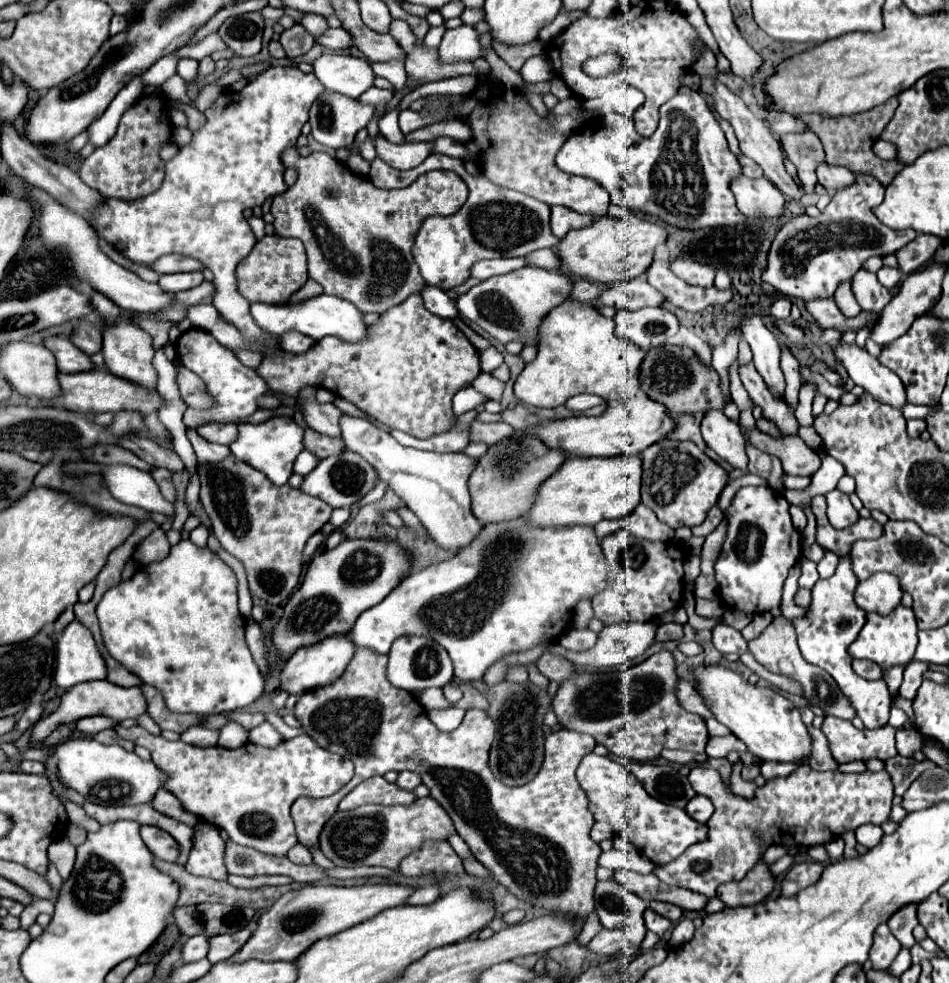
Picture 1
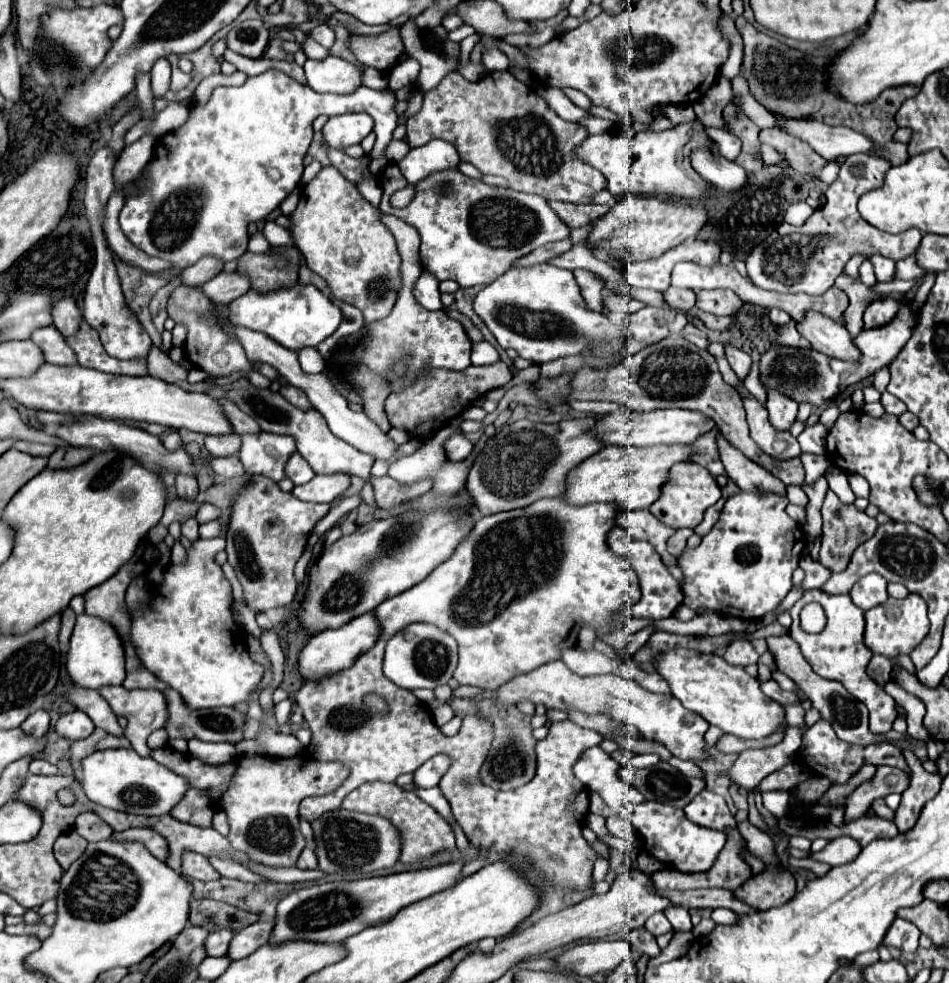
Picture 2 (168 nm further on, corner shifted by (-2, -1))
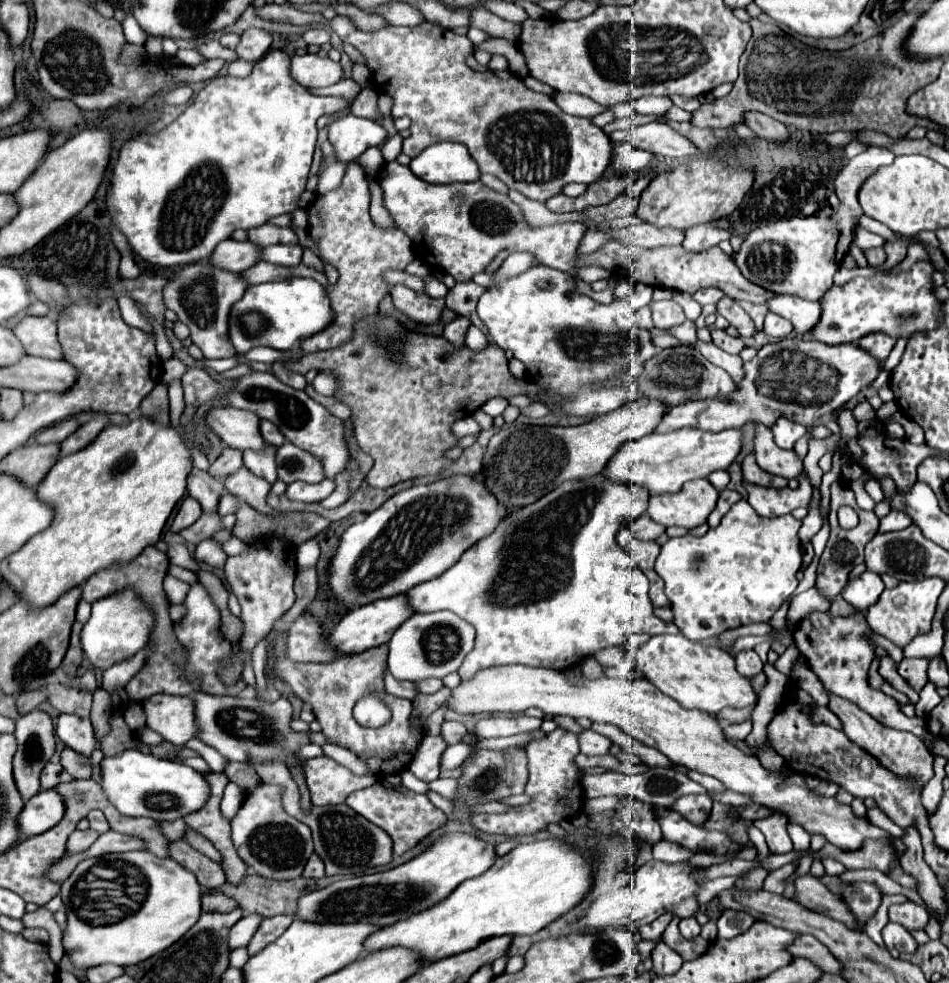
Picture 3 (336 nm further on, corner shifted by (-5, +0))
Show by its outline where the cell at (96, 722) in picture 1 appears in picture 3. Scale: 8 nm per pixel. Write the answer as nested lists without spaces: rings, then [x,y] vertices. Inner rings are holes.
[[[59,715],[57,727],[55,727],[57,737],[77,753],[91,755],[97,749],[97,741],[93,737],[93,727],[89,719],[81,719],[75,715]]]

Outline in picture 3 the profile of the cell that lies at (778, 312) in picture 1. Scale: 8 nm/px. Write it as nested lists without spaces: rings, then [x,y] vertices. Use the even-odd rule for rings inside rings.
[[[767,313],[765,317],[765,333],[771,335],[771,337],[777,337],[777,339],[783,339],[787,337],[791,331],[793,331],[793,325],[781,317],[777,317],[775,313]]]

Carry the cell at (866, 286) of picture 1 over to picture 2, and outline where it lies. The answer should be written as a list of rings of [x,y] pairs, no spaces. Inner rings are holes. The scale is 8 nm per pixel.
[[[882,298],[872,302],[864,312],[864,330],[890,324],[896,318],[898,310],[900,310],[900,304],[892,298]]]

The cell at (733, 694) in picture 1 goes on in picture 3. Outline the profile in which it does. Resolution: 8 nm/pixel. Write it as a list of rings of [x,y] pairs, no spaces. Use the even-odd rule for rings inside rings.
[[[655,635],[651,637],[635,657],[637,669],[643,671],[657,689],[673,697],[685,709],[701,709],[709,715],[721,713],[725,707],[745,709],[753,707],[759,699],[753,693],[751,677],[741,677],[735,669],[735,659],[719,647],[705,647],[679,635]]]

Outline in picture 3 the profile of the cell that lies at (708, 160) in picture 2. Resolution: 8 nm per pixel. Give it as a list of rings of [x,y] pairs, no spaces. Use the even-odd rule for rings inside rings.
[[[647,123],[641,127],[635,127],[627,133],[627,141],[643,151],[663,155],[663,157],[689,157],[697,155],[699,149],[693,141],[677,133],[673,127],[663,123]]]

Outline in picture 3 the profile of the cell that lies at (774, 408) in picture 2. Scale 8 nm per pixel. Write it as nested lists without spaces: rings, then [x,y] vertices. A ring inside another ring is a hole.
[[[781,417],[781,421],[777,421],[777,425],[773,425],[775,443],[783,449],[793,449],[795,441],[799,437],[803,437],[805,433],[807,433],[807,429],[803,425],[797,425],[795,421],[785,421],[785,417]]]

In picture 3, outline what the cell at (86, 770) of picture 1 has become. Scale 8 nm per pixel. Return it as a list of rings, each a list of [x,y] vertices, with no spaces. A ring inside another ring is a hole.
[[[127,749],[113,757],[103,757],[99,769],[99,785],[103,793],[123,815],[173,821],[201,809],[209,797],[209,785],[201,773],[183,765],[181,761],[143,755],[137,749]]]

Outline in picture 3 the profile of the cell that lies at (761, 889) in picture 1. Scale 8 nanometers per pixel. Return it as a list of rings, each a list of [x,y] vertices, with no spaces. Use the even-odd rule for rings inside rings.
[[[805,875],[805,877],[795,879],[793,901],[801,903],[805,909],[811,909],[815,913],[823,913],[831,919],[837,919],[837,921],[845,923],[849,929],[857,929],[857,921],[853,921],[855,917],[849,913],[847,905],[841,901],[841,897],[829,893],[819,883],[819,879],[815,879],[813,875]]]

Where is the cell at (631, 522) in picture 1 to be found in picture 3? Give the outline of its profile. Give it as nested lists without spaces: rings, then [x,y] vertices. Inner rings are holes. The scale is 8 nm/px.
[[[643,513],[633,519],[631,531],[633,531],[633,537],[637,537],[641,541],[651,541],[651,539],[657,539],[659,535],[665,533],[665,525],[655,523],[647,513]]]

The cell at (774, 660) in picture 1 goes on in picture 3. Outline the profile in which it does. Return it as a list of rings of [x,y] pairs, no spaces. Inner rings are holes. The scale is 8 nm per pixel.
[[[827,691],[827,697],[829,697],[829,705],[827,707],[843,723],[843,733],[855,745],[859,745],[861,749],[865,749],[867,753],[871,753],[883,767],[891,769],[897,775],[911,775],[911,777],[915,777],[921,787],[933,777],[933,755],[925,747],[923,739],[919,739],[919,737],[915,737],[915,735],[911,735],[907,731],[895,731],[895,729],[883,727],[869,713],[865,713],[859,705],[853,705],[853,701],[845,701],[843,697],[837,697],[837,695],[833,695],[829,691]]]

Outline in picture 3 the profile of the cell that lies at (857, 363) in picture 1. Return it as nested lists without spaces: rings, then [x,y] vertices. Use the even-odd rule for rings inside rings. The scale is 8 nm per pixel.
[[[775,295],[769,301],[769,311],[789,319],[799,335],[809,335],[813,325],[821,319],[821,305],[817,301],[805,301],[789,295]]]

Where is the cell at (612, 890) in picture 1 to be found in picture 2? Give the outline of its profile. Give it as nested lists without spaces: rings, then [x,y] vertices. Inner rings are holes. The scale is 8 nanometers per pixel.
[[[644,928],[632,930],[628,940],[630,940],[630,944],[632,944],[636,950],[640,950],[642,954],[646,954],[646,956],[650,956],[650,958],[656,958],[656,956],[660,954],[660,948],[658,948],[658,944],[656,944],[656,938],[654,938],[650,932],[646,932]]]

